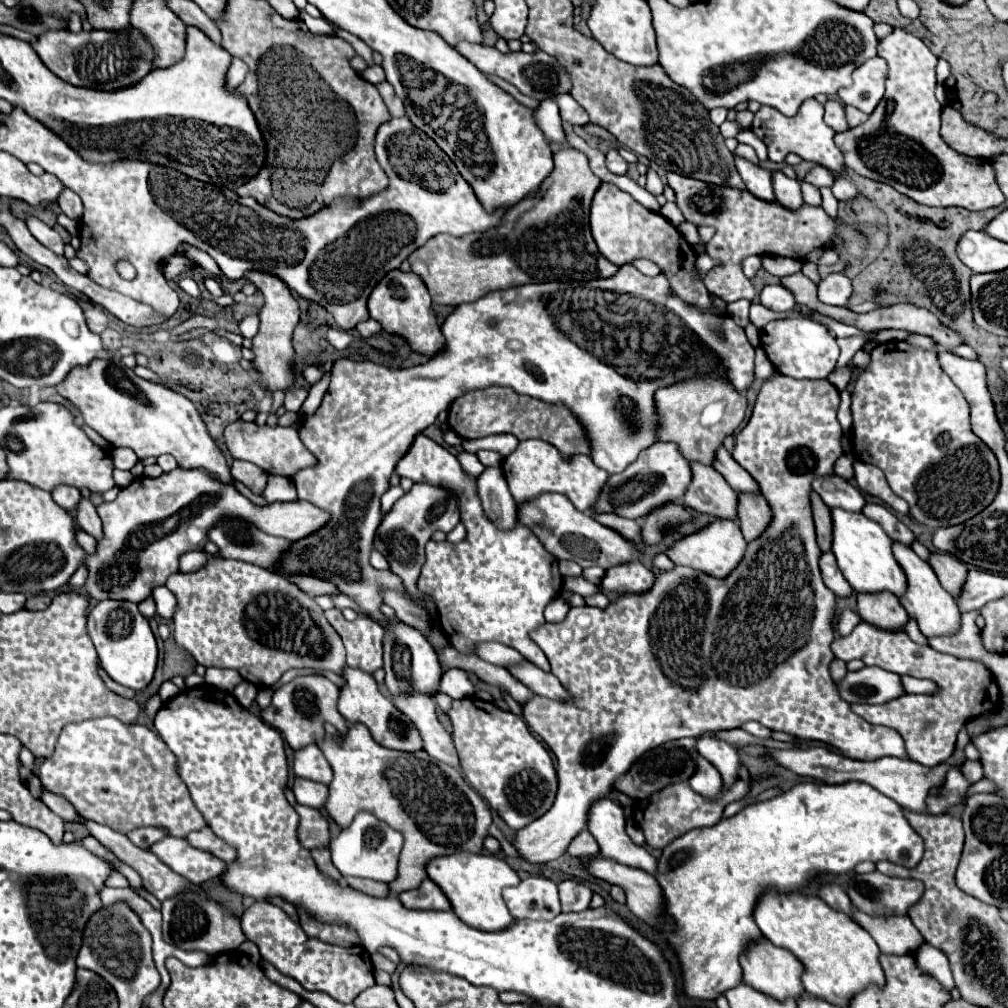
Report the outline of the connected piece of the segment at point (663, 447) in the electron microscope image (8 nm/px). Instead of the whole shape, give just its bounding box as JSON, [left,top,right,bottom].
[594,441,692,519]

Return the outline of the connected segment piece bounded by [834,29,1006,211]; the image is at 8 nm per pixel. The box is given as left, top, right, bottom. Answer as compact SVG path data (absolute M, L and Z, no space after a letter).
M894 29L892 35L888 35L878 43L878 55L888 61L890 69L882 101L878 103L878 107L874 109L874 113L866 123L834 135L834 143L842 151L846 167L854 169L862 177L892 185L896 191L930 207L964 207L970 211L980 211L1004 203L1006 197L1002 195L996 183L996 171L992 163L960 155L952 147L948 147L948 143L944 143L942 135L936 135L940 133L940 113L942 113L942 105L936 99L936 73L934 73L938 61L936 55L924 45L924 41L902 29Z

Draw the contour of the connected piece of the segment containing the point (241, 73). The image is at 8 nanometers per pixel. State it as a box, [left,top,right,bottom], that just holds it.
[226,57,248,87]

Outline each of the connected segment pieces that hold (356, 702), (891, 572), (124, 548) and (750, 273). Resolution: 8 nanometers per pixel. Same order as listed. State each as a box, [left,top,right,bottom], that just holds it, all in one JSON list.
[[338,667,424,751],[832,509,908,597],[84,467,328,603],[742,257,762,279]]

